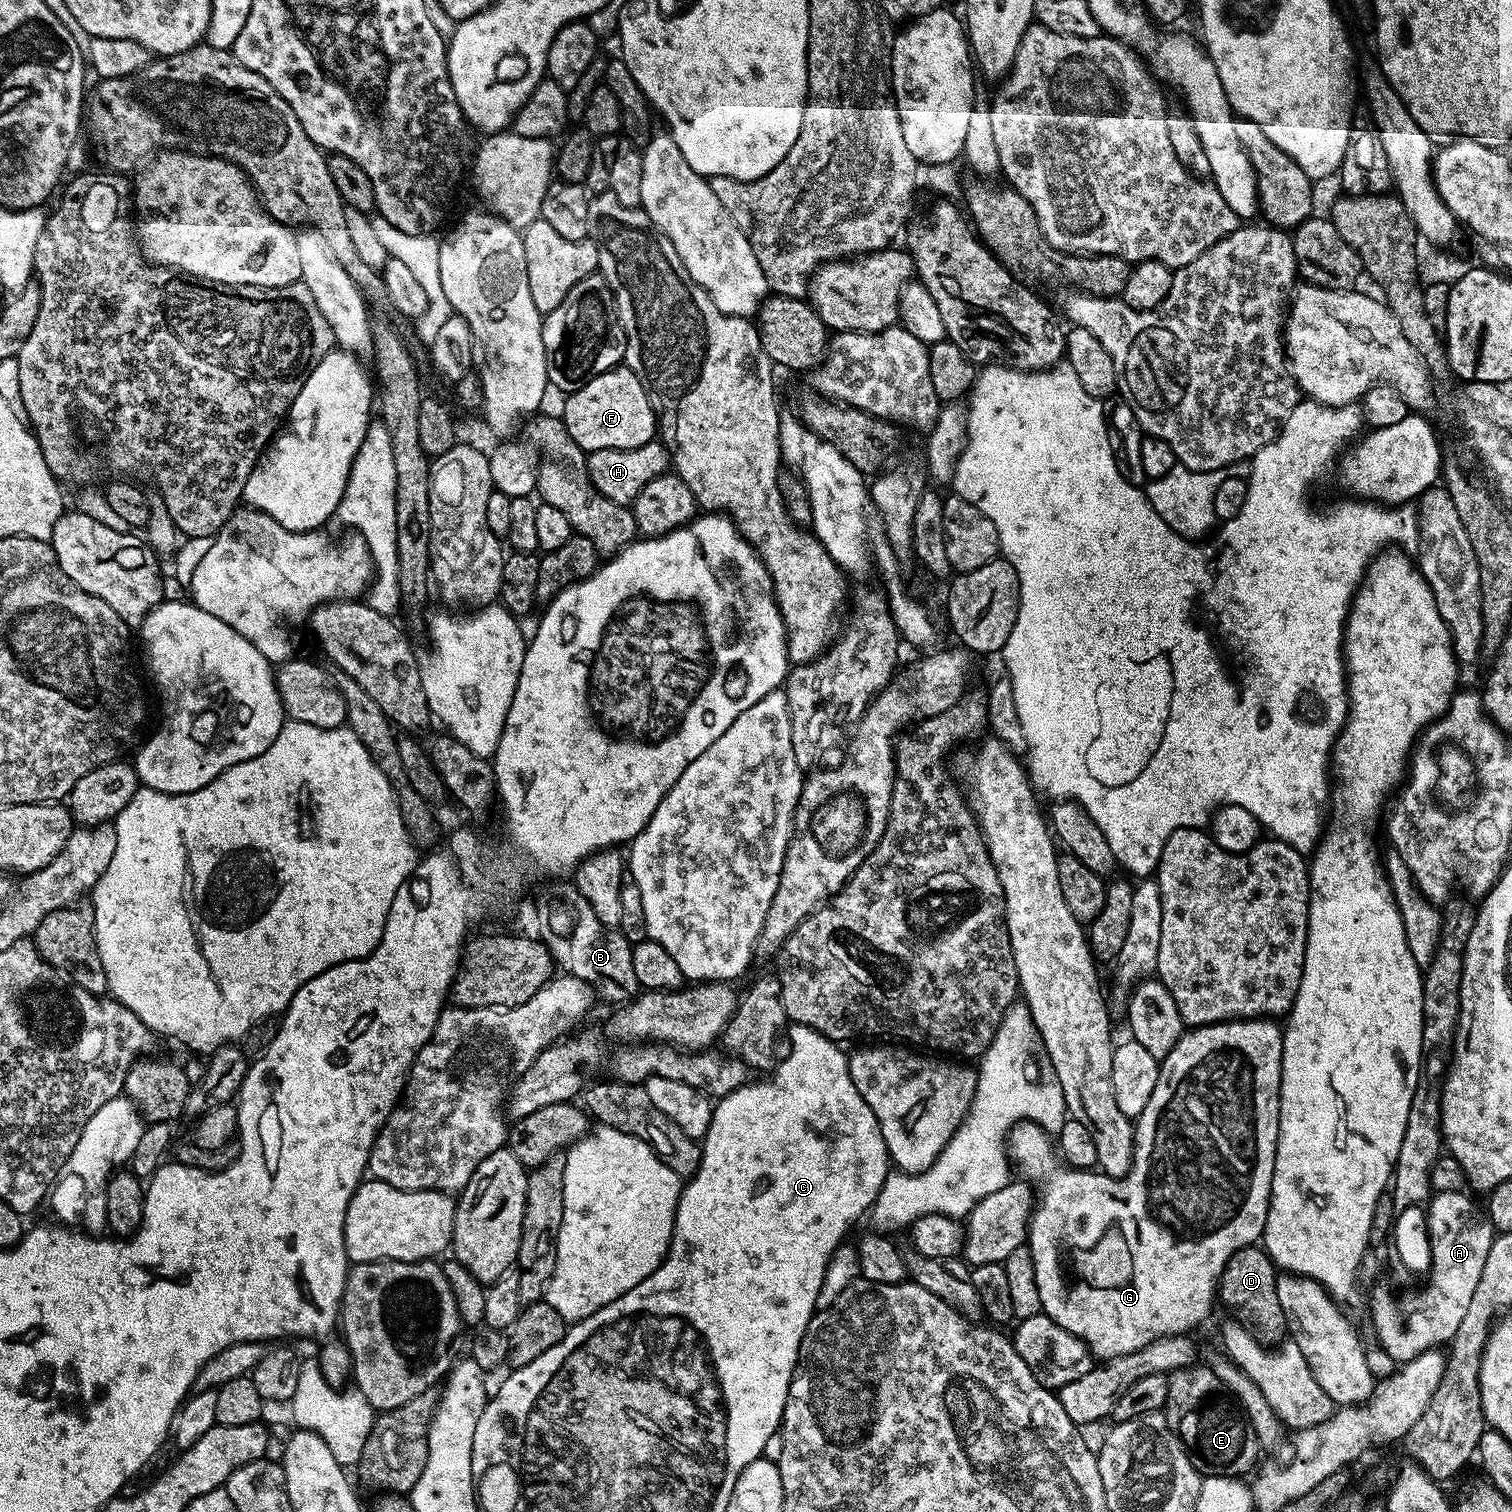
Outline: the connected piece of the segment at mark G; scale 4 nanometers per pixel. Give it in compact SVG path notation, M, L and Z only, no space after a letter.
M1253 1018L1251 1020L1225 1020L1222 1024L1203 1024L1200 1028L1192 1028L1185 1031L1180 1040L1174 1046L1174 1050L1170 1050L1170 1054L1166 1054L1164 1059L1159 1061L1159 1072L1157 1074L1157 1082L1154 1085L1153 1093L1150 1094L1149 1102L1146 1103L1145 1109L1142 1110L1140 1116L1134 1120L1134 1131L1136 1134L1136 1145L1134 1146L1134 1158L1130 1170L1124 1176L1119 1178L1114 1176L1106 1176L1096 1170L1081 1170L1079 1168L1069 1168L1058 1159L1057 1149L1054 1147L1054 1140L1049 1133L1043 1128L1037 1126L1029 1120L1021 1120L1020 1123L1008 1131L1008 1139L1006 1141L1006 1151L1008 1159L1014 1165L1015 1171L1020 1172L1025 1181L1036 1183L1035 1191L1038 1193L1038 1199L1035 1201L1034 1208L1029 1222L1028 1231L1026 1233L1026 1247L1034 1260L1034 1274L1038 1282L1038 1298L1040 1299L1040 1307L1043 1315L1048 1316L1054 1322L1058 1322L1058 1326L1062 1326L1062 1330L1066 1330L1070 1334L1074 1334L1087 1347L1089 1352L1097 1361L1113 1360L1122 1354L1134 1354L1134 1350L1142 1350L1142 1346L1150 1346L1150 1342L1154 1342L1158 1338L1166 1338L1167 1336L1182 1336L1191 1333L1191 1328L1196 1328L1208 1315L1212 1312L1212 1303L1215 1305L1218 1300L1218 1285L1220 1276L1226 1270L1226 1262L1230 1262L1230 1258L1238 1250L1253 1247L1263 1237L1264 1227L1266 1226L1266 1218L1268 1217L1268 1199L1270 1198L1270 1190L1272 1189L1272 1179L1274 1178L1274 1162L1276 1161L1276 1143L1278 1142L1278 1130L1280 1129L1280 1075L1282 1074L1282 1042L1284 1041L1284 1029L1275 1019L1272 1018Z

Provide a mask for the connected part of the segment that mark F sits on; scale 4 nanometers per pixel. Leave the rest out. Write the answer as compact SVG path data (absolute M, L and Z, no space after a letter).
M626 366L598 374L576 392L567 393L562 419L566 430L585 453L598 450L630 450L657 439L656 412L638 378Z

